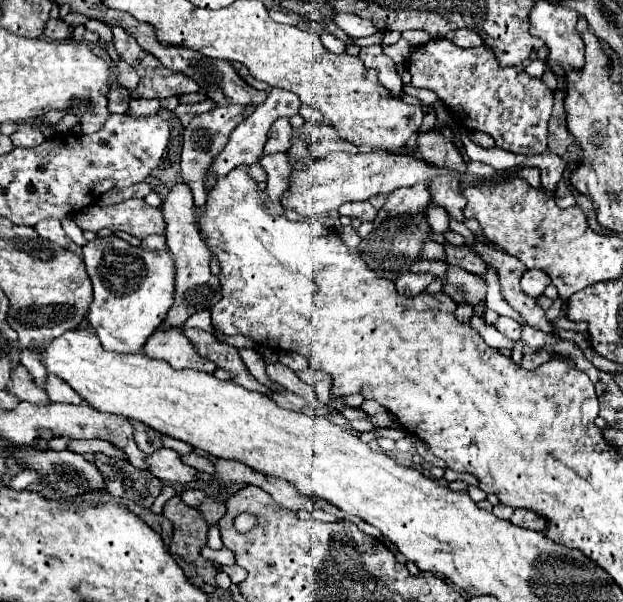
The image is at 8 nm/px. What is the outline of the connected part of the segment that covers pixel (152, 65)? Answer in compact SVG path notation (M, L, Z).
M111 25L111 31L113 31L113 45L115 45L119 57L125 63L129 63L141 77L137 89L133 89L129 93L131 97L163 99L163 97L171 97L171 95L185 95L185 93L199 91L199 85L191 77L163 67L157 61L157 57L153 57L151 53L145 53L129 31L125 31L123 27L117 27L117 25Z

